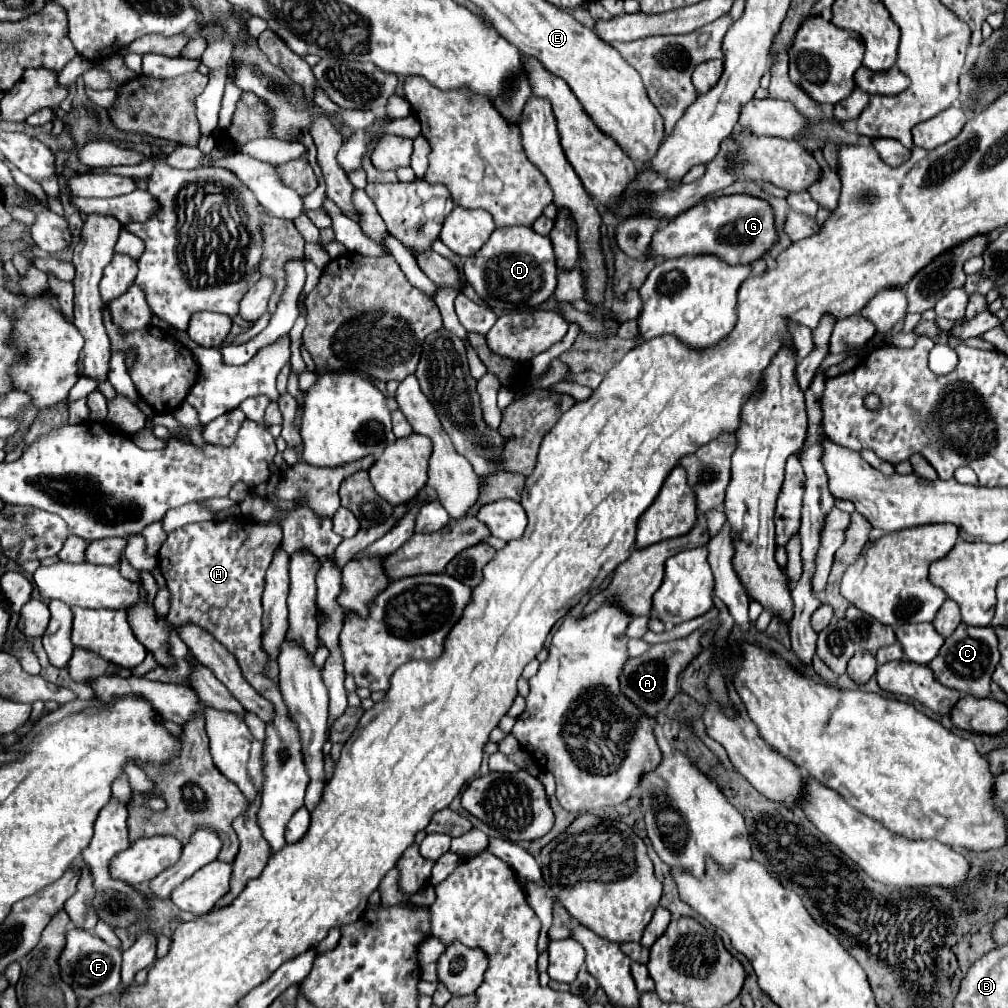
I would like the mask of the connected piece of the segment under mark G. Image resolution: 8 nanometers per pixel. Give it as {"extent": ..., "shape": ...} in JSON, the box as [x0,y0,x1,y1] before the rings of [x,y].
{"extent":[651,193,777,265],"shape":[[[747,193],[707,197],[699,205],[679,213],[671,223],[663,225],[653,235],[651,253],[663,259],[675,259],[685,255],[715,255],[729,265],[751,265],[753,261],[769,255],[777,243],[773,207],[765,199],[757,199]]]}

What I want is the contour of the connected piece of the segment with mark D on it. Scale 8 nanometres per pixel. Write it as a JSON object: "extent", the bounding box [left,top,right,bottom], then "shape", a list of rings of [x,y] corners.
{"extent":[463,227,557,311],"shape":[[[531,227],[495,229],[481,251],[465,261],[463,273],[477,295],[499,311],[537,307],[553,295],[557,285],[553,245],[549,237],[535,233]]]}

